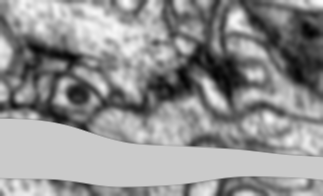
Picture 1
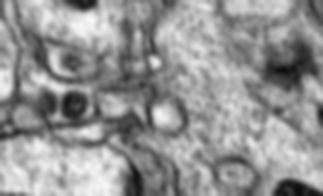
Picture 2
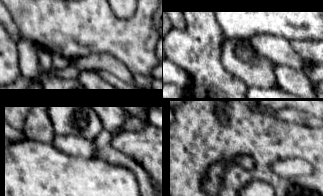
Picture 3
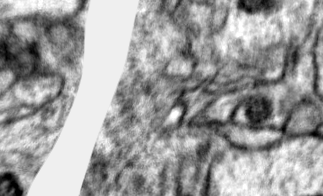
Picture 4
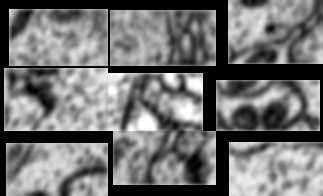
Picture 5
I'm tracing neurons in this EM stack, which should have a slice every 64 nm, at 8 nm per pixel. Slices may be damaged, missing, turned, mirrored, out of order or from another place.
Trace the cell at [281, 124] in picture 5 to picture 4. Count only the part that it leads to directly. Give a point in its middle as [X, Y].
[269, 105]

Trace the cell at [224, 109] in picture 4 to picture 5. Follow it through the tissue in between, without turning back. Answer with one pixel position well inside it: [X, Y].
[178, 107]

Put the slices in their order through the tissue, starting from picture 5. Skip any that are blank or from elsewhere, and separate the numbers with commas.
5, 2, 4, 3, 1

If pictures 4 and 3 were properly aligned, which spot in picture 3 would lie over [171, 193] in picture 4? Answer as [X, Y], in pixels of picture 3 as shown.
[177, 191]

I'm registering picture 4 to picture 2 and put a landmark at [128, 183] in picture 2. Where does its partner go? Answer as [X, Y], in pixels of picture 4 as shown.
[214, 187]

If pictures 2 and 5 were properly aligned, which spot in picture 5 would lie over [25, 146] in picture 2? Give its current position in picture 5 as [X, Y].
[311, 157]

